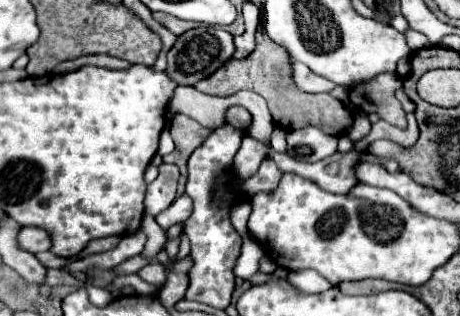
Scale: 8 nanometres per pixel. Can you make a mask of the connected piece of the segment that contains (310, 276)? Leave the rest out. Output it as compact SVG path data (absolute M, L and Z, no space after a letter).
M302 269L302 271L290 271L288 273L288 283L304 295L312 295L312 293L322 293L328 291L332 285L328 281L322 279L322 275L318 275L312 269Z

